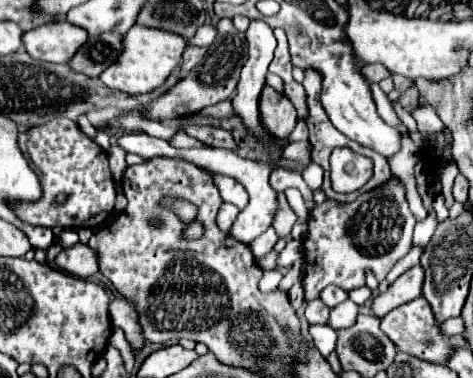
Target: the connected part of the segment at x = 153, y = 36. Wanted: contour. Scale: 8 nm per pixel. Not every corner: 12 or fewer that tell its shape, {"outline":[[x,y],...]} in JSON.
{"outline":[[132,26],[100,80],[126,94],[162,86],[186,40]]}

